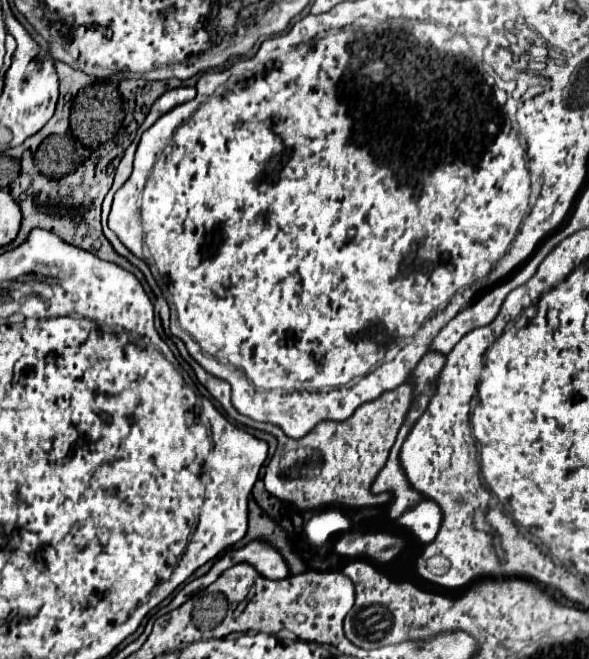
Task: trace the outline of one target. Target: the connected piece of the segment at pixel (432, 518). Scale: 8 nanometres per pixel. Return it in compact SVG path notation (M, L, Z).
M419 502L415 508L407 510L397 524L411 530L411 534L427 544L435 540L435 534L439 532L439 522L443 522L443 512L439 510L439 506L435 506L435 502Z

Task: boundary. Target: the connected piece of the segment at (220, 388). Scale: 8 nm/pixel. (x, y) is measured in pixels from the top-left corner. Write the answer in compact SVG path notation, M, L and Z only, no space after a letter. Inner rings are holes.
M183 348L183 350L179 350L181 352L181 356L191 364L191 368L195 370L195 374L197 374L197 380L211 392L211 396L223 406L223 410L225 412L229 412L231 408L233 408L233 404L231 404L231 398L229 398L229 382L225 382L225 380L221 380L221 378L215 378L215 376L211 376L209 372L205 372L191 356L189 356L189 352L187 352L187 348Z

